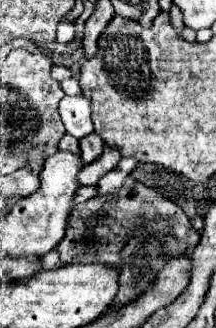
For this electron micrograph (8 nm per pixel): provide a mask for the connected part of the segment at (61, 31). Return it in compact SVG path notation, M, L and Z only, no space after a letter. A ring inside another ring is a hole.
M67 22L67 24L57 26L57 42L61 42L61 44L71 42L73 36L75 36L75 22Z

